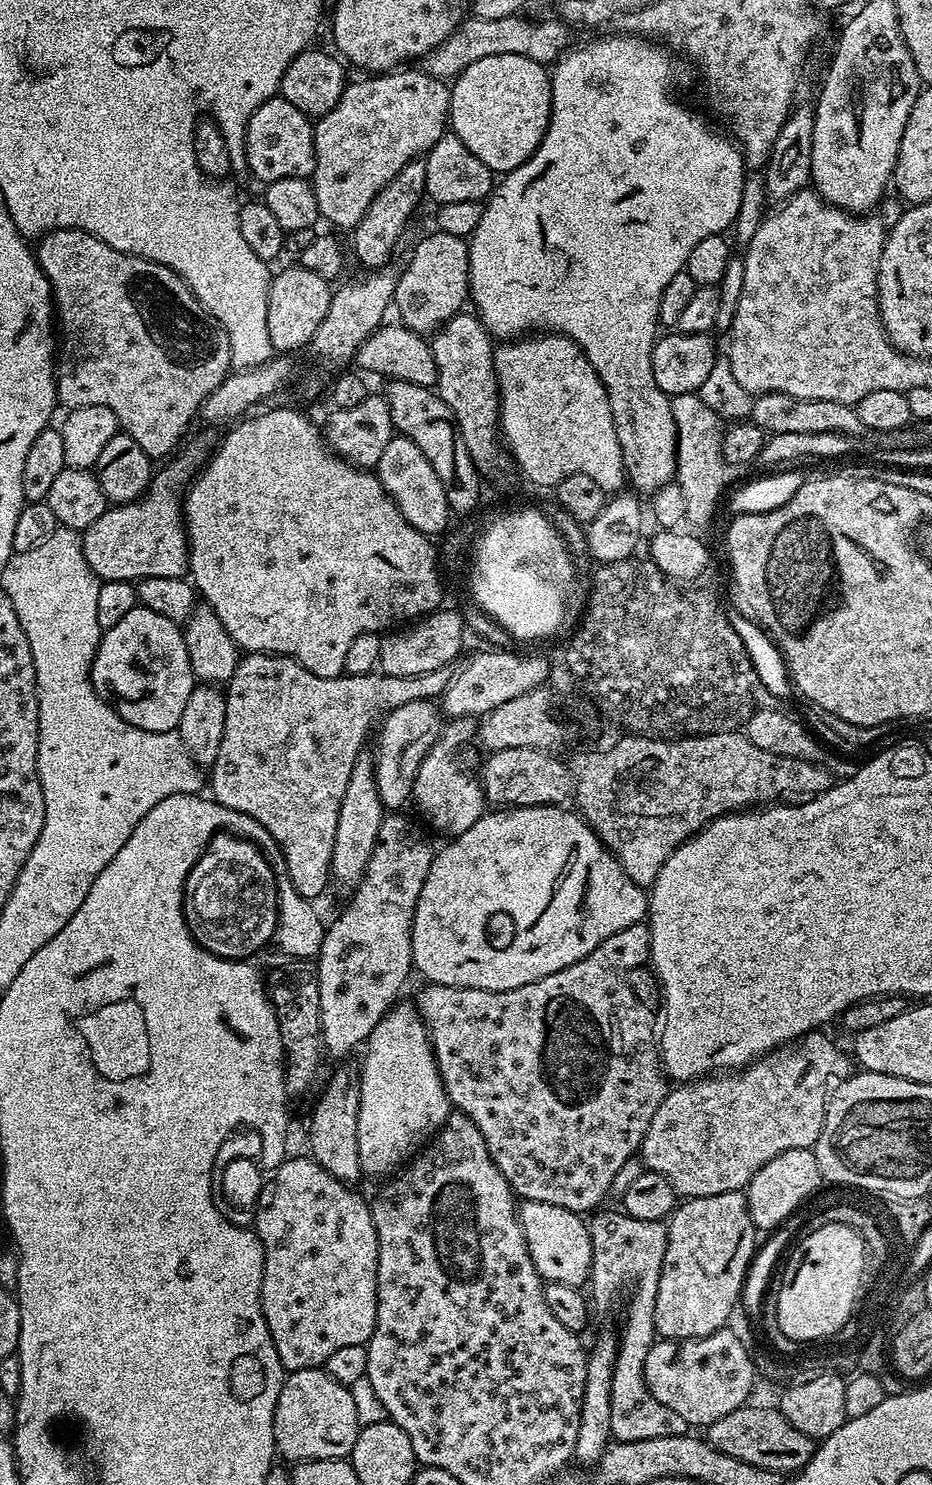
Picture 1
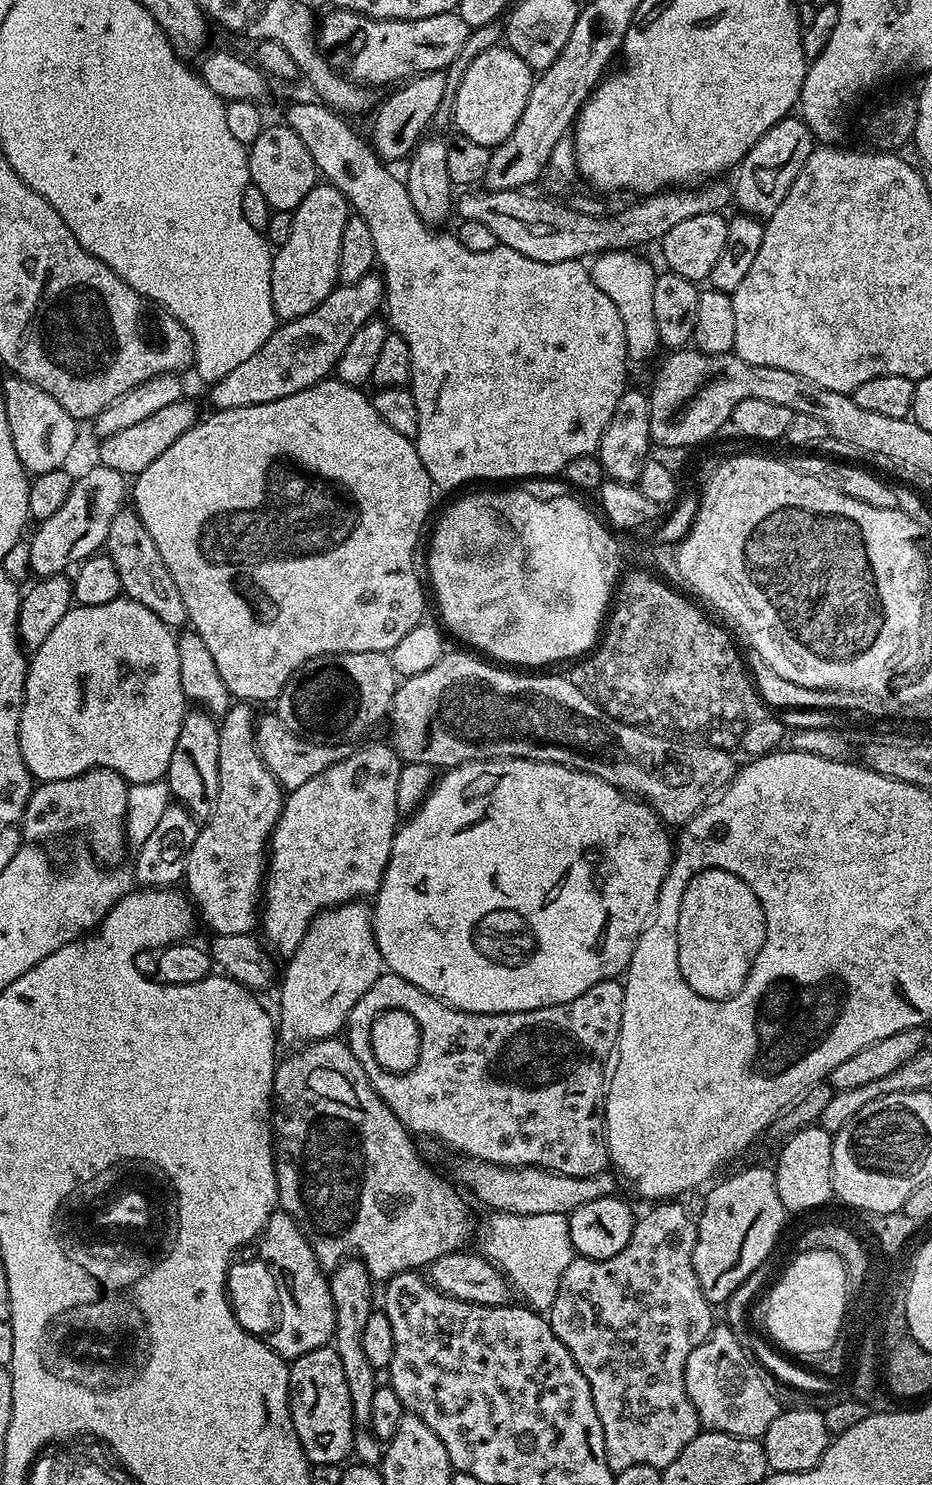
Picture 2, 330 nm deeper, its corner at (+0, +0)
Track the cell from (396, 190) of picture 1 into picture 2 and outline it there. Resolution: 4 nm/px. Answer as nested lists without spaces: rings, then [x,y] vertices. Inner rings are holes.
[[[426,72],[411,77],[407,82],[393,87],[393,91],[380,104],[376,112],[376,121],[372,124],[370,145],[381,161],[407,161],[413,149],[420,143],[424,132],[435,121],[436,112],[440,109],[442,94],[446,91],[446,78],[443,72]]]

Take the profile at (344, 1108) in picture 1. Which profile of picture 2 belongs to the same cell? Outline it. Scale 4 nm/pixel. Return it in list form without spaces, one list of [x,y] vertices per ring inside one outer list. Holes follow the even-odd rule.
[[[349,1258],[343,1260],[335,1268],[331,1269],[328,1276],[330,1296],[334,1306],[334,1330],[331,1343],[334,1345],[338,1358],[342,1358],[342,1370],[346,1374],[346,1387],[350,1389],[350,1406],[352,1407],[352,1419],[357,1431],[352,1438],[352,1452],[359,1463],[369,1466],[379,1465],[382,1459],[382,1444],[376,1439],[376,1435],[368,1428],[370,1422],[370,1405],[374,1398],[374,1390],[378,1387],[376,1368],[370,1366],[366,1353],[362,1347],[362,1333],[366,1321],[374,1310],[372,1304],[372,1287],[374,1281],[372,1275],[366,1270],[366,1266],[360,1260]]]

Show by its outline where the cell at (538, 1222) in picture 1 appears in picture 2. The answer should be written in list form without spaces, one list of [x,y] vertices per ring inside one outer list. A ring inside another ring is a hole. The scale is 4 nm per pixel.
[[[343,1039],[316,1040],[313,1044],[297,1047],[295,1051],[288,1054],[285,1060],[283,1057],[276,1065],[272,1095],[274,1097],[272,1131],[275,1136],[276,1181],[280,1195],[278,1204],[282,1211],[297,1224],[322,1269],[331,1270],[343,1260],[355,1258],[364,1263],[373,1281],[386,1282],[390,1277],[403,1272],[427,1269],[432,1261],[442,1258],[442,1254],[458,1252],[469,1247],[468,1239],[472,1236],[472,1220],[468,1217],[468,1208],[464,1205],[463,1198],[442,1177],[435,1176],[430,1169],[424,1168],[419,1154],[416,1153],[415,1142],[417,1141],[390,1110],[390,1106],[384,1104],[383,1098],[376,1093],[374,1086],[370,1086],[366,1078],[366,1070],[358,1062],[358,1058],[354,1058],[352,1049]]]

